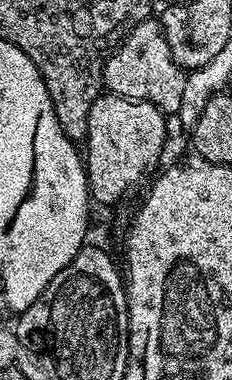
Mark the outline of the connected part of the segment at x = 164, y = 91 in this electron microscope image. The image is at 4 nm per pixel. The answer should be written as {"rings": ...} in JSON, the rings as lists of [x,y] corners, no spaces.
{"rings":[[[150,18],[139,22],[139,26],[135,26],[135,30],[128,32],[124,42],[107,58],[103,70],[103,88],[106,93],[114,96],[147,102],[161,112],[176,114],[183,102],[183,86],[186,75],[186,69],[179,67],[175,58],[171,58],[171,46],[167,46],[167,38],[161,29],[160,19]]]}

